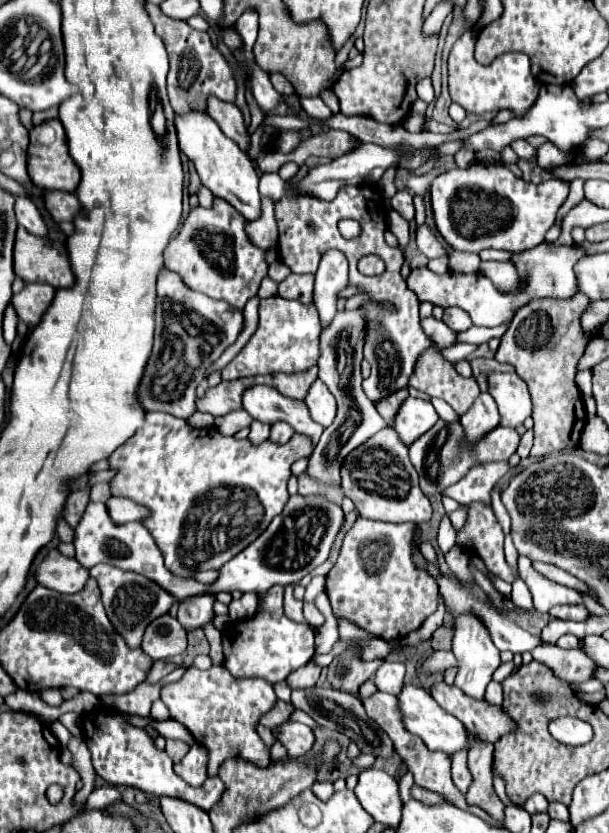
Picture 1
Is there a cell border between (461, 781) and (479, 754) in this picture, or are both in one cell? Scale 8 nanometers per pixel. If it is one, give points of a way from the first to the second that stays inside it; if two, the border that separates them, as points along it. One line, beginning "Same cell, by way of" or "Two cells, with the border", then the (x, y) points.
Two cells, with the border (465, 794), (468, 790), (468, 787), (470, 787), (470, 785), (472, 784), (472, 774), (470, 773), (470, 770), (467, 766), (466, 751)

